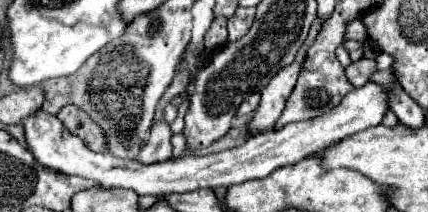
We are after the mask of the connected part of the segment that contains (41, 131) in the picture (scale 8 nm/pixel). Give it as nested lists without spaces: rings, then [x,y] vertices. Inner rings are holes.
[[[368,82],[362,88],[354,88],[350,94],[342,98],[342,102],[332,108],[328,114],[304,122],[286,124],[282,130],[274,132],[260,132],[248,138],[242,146],[230,148],[218,154],[208,156],[182,156],[178,160],[166,160],[158,164],[140,164],[136,160],[124,160],[116,158],[110,152],[92,152],[80,138],[70,134],[64,124],[42,110],[34,112],[32,116],[22,120],[22,126],[26,130],[26,142],[38,164],[56,170],[66,176],[82,176],[98,182],[104,188],[130,188],[136,194],[152,194],[152,196],[164,196],[172,192],[192,192],[198,188],[218,188],[218,186],[234,186],[240,182],[266,178],[276,168],[296,164],[306,156],[318,154],[326,150],[332,144],[338,144],[366,128],[378,126],[382,122],[382,116],[388,110],[386,90],[380,88],[376,82]]]

